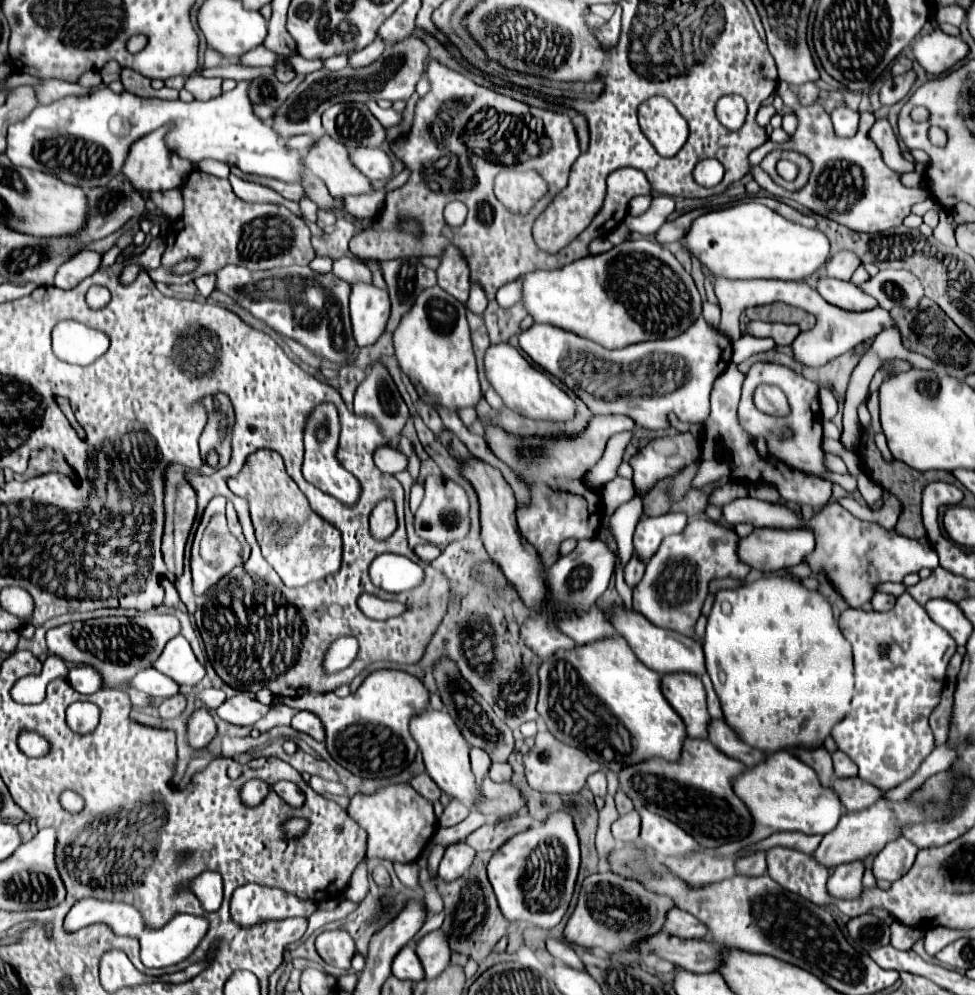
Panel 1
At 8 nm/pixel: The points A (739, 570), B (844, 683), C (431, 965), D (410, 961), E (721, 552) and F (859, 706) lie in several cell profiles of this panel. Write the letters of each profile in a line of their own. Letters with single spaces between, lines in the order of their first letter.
A E
B
C
D
F

